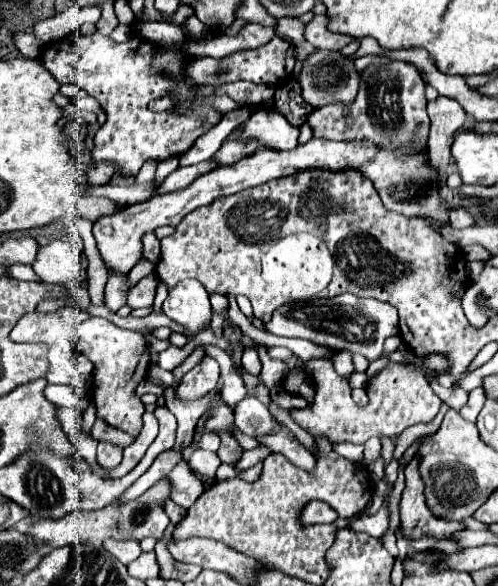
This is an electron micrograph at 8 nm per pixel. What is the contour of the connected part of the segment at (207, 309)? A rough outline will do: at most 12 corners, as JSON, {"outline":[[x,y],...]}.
{"outline":[[181,281],[163,303],[187,337],[209,329],[209,293]]}

